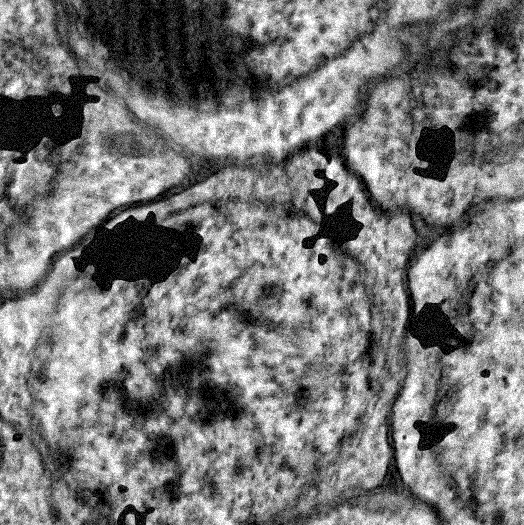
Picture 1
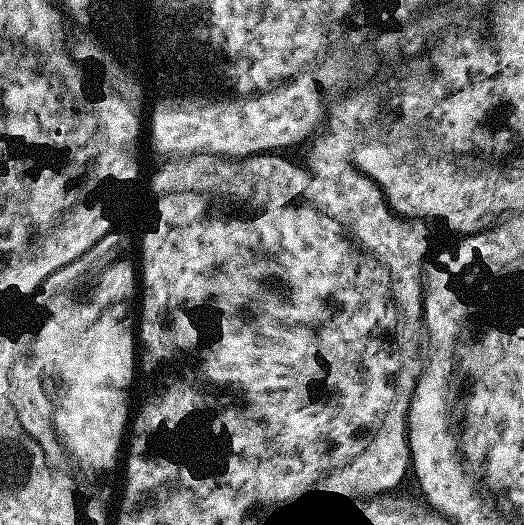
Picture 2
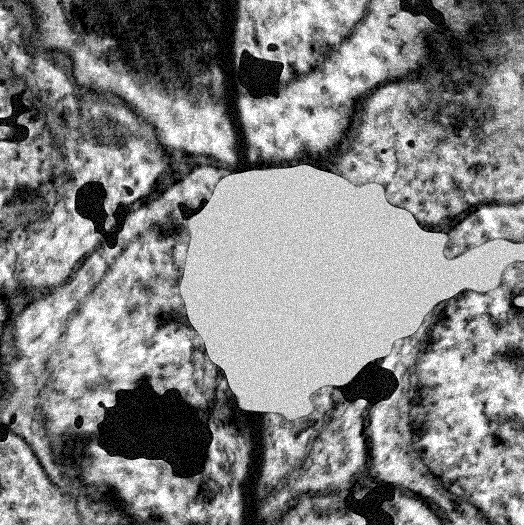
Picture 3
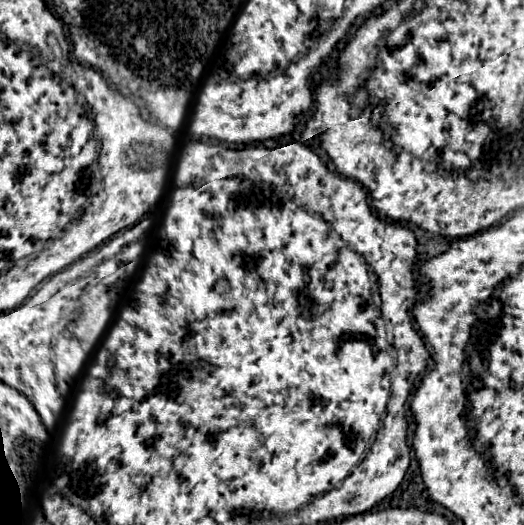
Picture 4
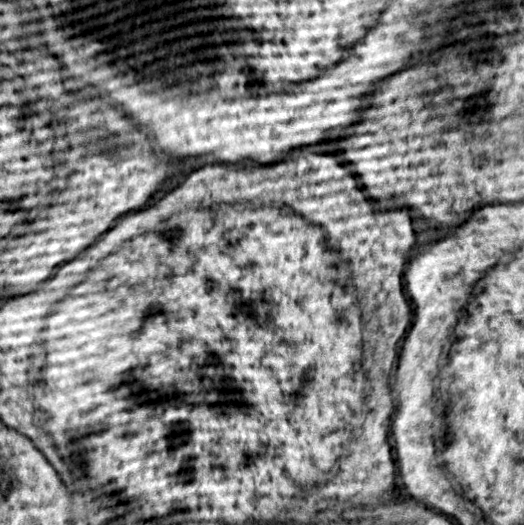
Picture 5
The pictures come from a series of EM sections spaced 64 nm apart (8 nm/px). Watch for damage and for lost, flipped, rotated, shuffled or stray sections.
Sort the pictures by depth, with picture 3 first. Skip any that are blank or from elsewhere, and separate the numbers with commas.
3, 5, 1, 2, 4

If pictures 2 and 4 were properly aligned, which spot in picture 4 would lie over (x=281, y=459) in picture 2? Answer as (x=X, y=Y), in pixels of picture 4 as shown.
(x=274, y=466)

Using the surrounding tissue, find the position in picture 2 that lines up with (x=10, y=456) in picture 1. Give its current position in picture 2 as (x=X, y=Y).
(x=38, y=473)

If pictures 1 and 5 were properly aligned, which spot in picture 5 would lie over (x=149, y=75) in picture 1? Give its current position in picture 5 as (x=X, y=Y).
(x=147, y=56)

